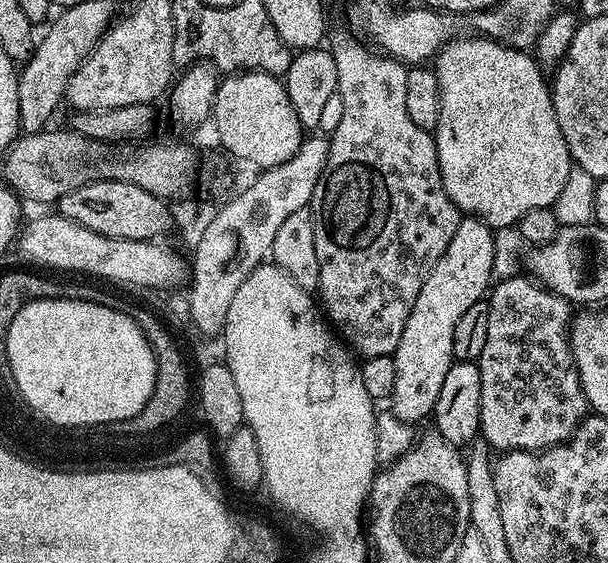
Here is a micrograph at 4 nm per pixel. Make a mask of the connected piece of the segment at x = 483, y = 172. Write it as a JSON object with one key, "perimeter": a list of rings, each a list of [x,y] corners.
{"perimeter":[[[455,37],[442,46],[432,63],[434,76],[438,78],[438,126],[434,128],[434,144],[440,161],[440,177],[444,181],[444,189],[448,197],[456,206],[459,212],[475,219],[481,219],[492,229],[498,227],[512,227],[518,220],[528,213],[528,209],[544,209],[553,207],[555,201],[560,197],[564,185],[568,181],[572,170],[570,150],[564,141],[564,133],[560,133],[560,125],[556,121],[556,109],[552,105],[550,96],[551,84],[542,77],[543,68],[533,54],[517,51],[506,47],[485,37],[473,37],[474,39],[462,39]]]}

